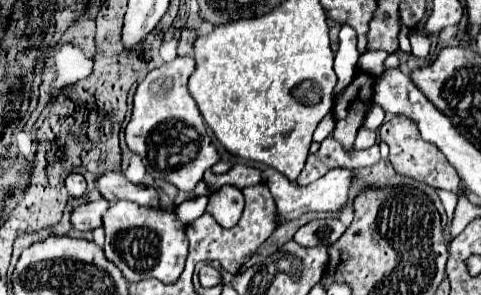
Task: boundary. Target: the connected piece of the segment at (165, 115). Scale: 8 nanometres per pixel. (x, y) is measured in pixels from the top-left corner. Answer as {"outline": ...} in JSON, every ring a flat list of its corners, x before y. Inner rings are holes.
{"outline":[[176,57,174,61,150,71,136,89,132,119,124,129,126,145,144,159,146,171,154,179,164,179,186,193,194,191,204,171,220,161,220,153,206,131,196,101,186,89,192,69,192,57]]}

